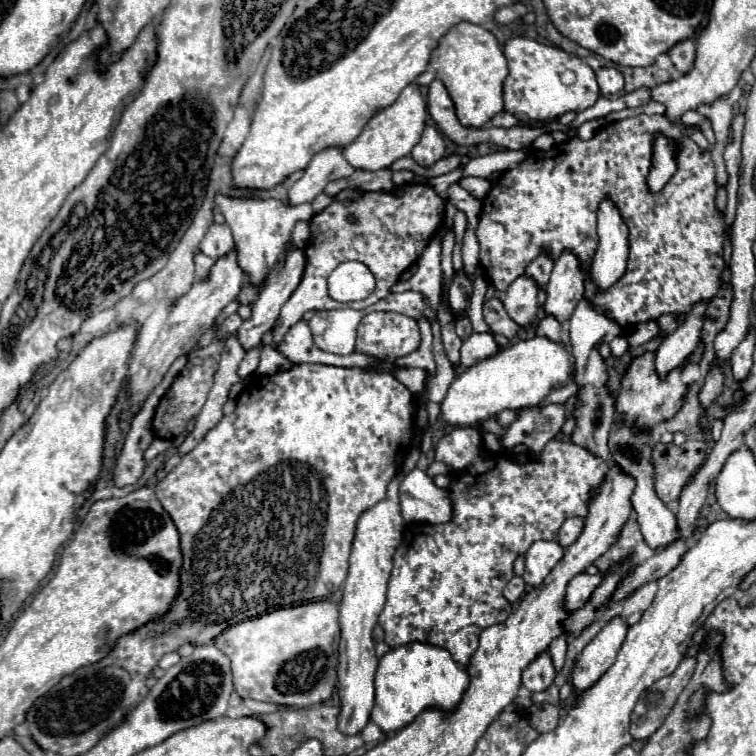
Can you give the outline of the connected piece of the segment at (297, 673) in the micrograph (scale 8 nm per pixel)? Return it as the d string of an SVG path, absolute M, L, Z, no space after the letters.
M320 599L284 607L222 631L214 643L232 661L234 689L240 697L288 707L312 707L332 697L338 667L338 603Z

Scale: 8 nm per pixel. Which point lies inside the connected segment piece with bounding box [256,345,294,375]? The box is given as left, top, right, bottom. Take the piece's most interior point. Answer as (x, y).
(271, 361)

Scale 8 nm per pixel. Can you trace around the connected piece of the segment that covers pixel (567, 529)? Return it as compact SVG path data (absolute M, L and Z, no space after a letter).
M572 517L572 519L566 519L564 525L560 527L560 533L558 533L558 543L562 547L570 547L582 533L584 529L584 519L580 517Z

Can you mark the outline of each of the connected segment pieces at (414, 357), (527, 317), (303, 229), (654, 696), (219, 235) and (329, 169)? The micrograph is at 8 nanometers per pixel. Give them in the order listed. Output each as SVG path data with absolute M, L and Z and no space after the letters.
M424 319L418 325L420 325L420 331L424 335L420 347L416 351L412 351L410 355L396 359L394 365L396 367L420 367L420 369L424 369L428 373L428 377L426 377L426 383L428 383L436 373L436 363L434 363L434 355L432 355L432 328L430 322L424 321Z
M520 275L508 287L502 303L504 303L506 313L510 315L510 319L516 325L520 325L524 329L528 329L528 327L534 325L536 313L538 313L538 299L536 299L536 295L538 295L538 287L526 275Z
M298 221L294 231L292 231L292 241L298 249L304 249L308 245L308 241L312 239L312 233L310 233L310 225L308 221Z
M686 655L672 675L658 679L642 693L630 717L630 735L634 741L648 739L664 723L666 715L676 705L680 691L688 685L694 669L696 657Z
M212 223L200 241L200 251L212 259L224 257L234 247L232 231L228 231L228 225L224 223Z
M326 147L306 167L300 181L292 183L288 189L288 197L292 205L314 201L316 195L324 191L324 187L330 181L350 177L354 173L354 167L344 159L340 147Z

